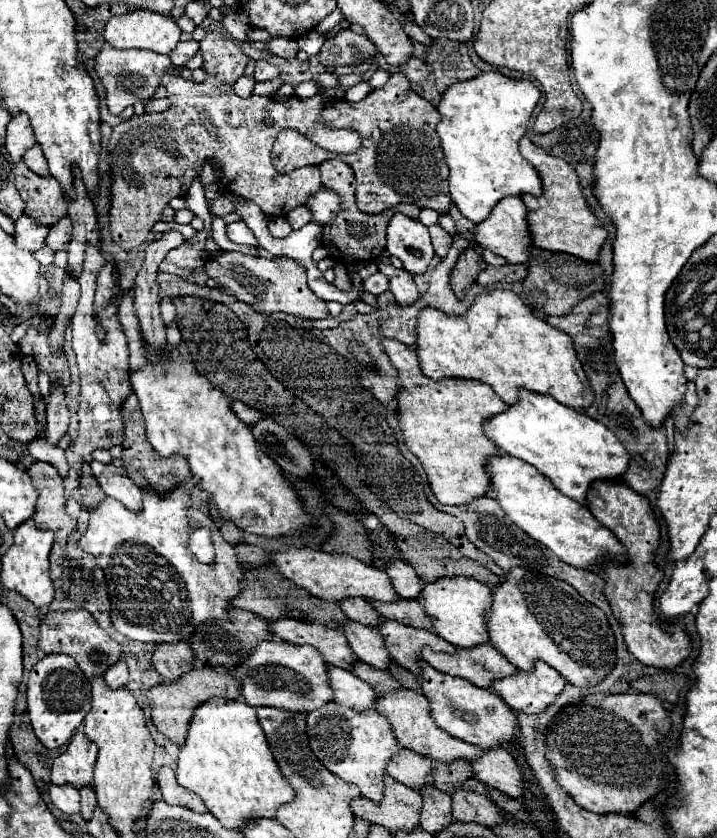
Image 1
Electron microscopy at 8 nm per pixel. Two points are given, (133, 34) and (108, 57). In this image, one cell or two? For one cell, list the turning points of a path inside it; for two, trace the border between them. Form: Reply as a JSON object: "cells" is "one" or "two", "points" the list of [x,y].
{"cells":"two","points":[[105,42],[121,50],[140,48],[156,51],[156,53],[164,55],[169,54]]}

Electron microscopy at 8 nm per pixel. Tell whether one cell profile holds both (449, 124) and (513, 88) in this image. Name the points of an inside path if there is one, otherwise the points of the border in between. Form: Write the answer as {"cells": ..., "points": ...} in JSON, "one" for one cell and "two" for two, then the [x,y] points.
{"cells":"one","points":[[459,124],[492,117]]}

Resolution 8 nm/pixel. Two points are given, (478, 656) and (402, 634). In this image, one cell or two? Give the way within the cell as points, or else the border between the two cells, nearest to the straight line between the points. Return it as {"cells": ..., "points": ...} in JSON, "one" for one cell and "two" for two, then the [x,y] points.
{"cells":"two","points":[[421,660],[421,650],[425,646],[430,646],[434,651],[446,653],[455,653],[457,651],[457,648]]}

